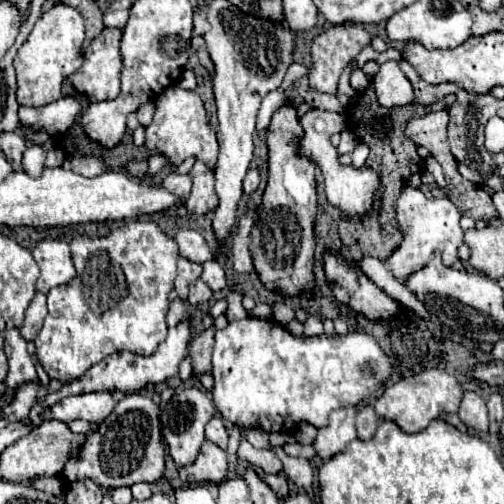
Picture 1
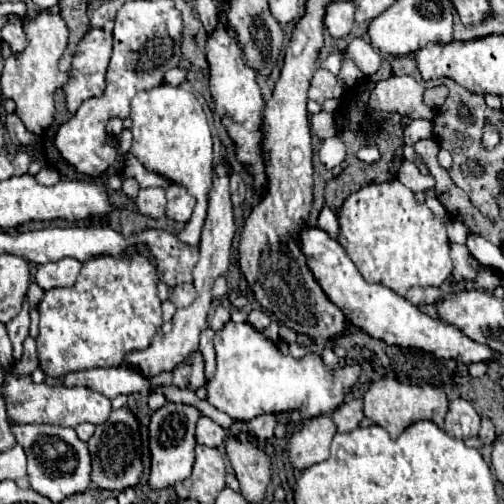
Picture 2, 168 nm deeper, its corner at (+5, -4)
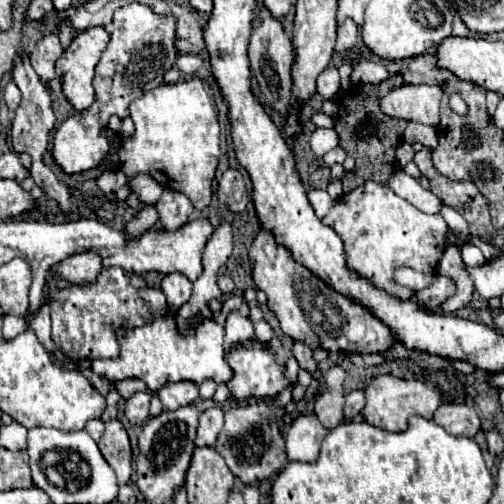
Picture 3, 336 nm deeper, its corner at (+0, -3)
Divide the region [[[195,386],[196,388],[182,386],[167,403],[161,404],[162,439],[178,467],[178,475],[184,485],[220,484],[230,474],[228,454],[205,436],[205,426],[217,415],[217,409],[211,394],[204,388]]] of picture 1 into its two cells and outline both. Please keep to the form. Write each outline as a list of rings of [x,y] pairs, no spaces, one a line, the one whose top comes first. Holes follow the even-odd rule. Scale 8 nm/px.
[[[188,385],[182,386],[167,403],[161,404],[162,439],[164,439],[168,453],[177,467],[191,464],[197,459],[199,449],[206,440],[205,426],[211,418],[217,415],[211,394],[204,388],[195,386],[196,388],[187,388]]]
[[[204,440],[197,459],[178,467],[179,478],[184,485],[220,484],[229,476],[228,454],[210,440]]]

